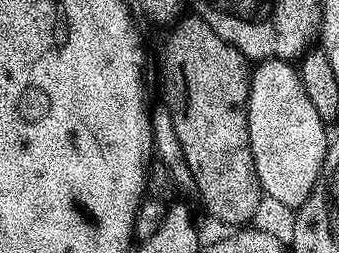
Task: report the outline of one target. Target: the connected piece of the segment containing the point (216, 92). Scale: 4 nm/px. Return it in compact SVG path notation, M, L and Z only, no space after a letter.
M185 16L172 27L173 35L165 42L165 51L161 54L161 90L165 93L164 109L168 110L171 120L175 124L175 133L179 136L179 144L183 148L183 156L187 160L187 168L195 176L195 184L198 185L197 198L205 205L205 210L217 222L229 226L225 228L241 228L257 214L257 209L263 203L263 191L259 184L259 176L255 172L255 160L251 152L251 140L249 139L249 80L251 77L250 59L243 57L235 47L224 42L215 32L211 32L211 24L207 24L196 16Z

